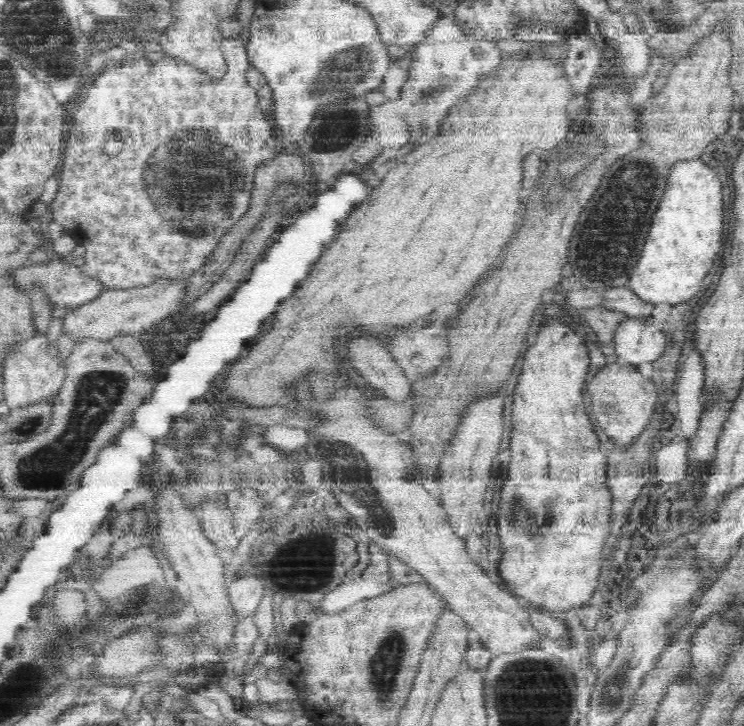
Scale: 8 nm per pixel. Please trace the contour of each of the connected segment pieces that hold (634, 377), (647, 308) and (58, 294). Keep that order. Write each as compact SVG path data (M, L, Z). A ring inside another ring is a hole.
M618 363L603 367L586 386L586 399L592 404L596 424L614 446L622 449L632 446L650 424L656 398L656 387L651 380L644 379L634 368L621 368Z
M612 288L606 294L606 302L602 306L610 309L625 312L630 315L630 318L646 319L649 320L656 308L656 303L646 301L632 288Z
M48 257L44 262L33 262L26 259L20 268L10 268L7 270L7 282L13 284L18 292L25 292L28 297L39 290L49 304L51 310L64 310L64 308L75 309L95 298L98 298L104 291L108 290L108 285L102 280L88 275L83 268L78 268L70 258Z

